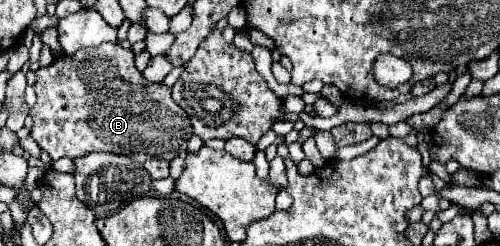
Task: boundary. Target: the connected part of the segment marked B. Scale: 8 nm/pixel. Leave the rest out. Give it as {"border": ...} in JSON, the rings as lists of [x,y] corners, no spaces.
{"border":[[[55,28],[43,30],[41,40],[51,46],[55,60],[51,66],[37,70],[37,82],[33,86],[37,102],[29,114],[33,118],[31,136],[43,150],[47,150],[51,160],[59,160],[61,156],[77,158],[89,152],[115,152],[131,156],[137,162],[145,162],[147,158],[173,160],[175,156],[187,154],[187,142],[193,136],[189,116],[185,116],[183,108],[173,102],[165,84],[149,84],[141,76],[133,64],[131,50],[125,50],[119,44],[101,44],[97,48],[81,48],[73,56],[65,56],[61,54]]]}

